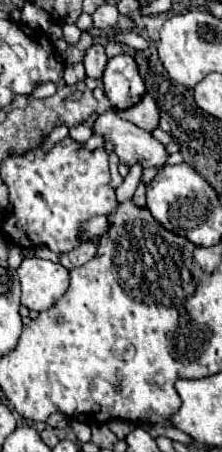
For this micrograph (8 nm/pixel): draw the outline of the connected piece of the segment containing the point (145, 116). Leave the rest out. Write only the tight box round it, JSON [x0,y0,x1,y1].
[112,94,158,132]

